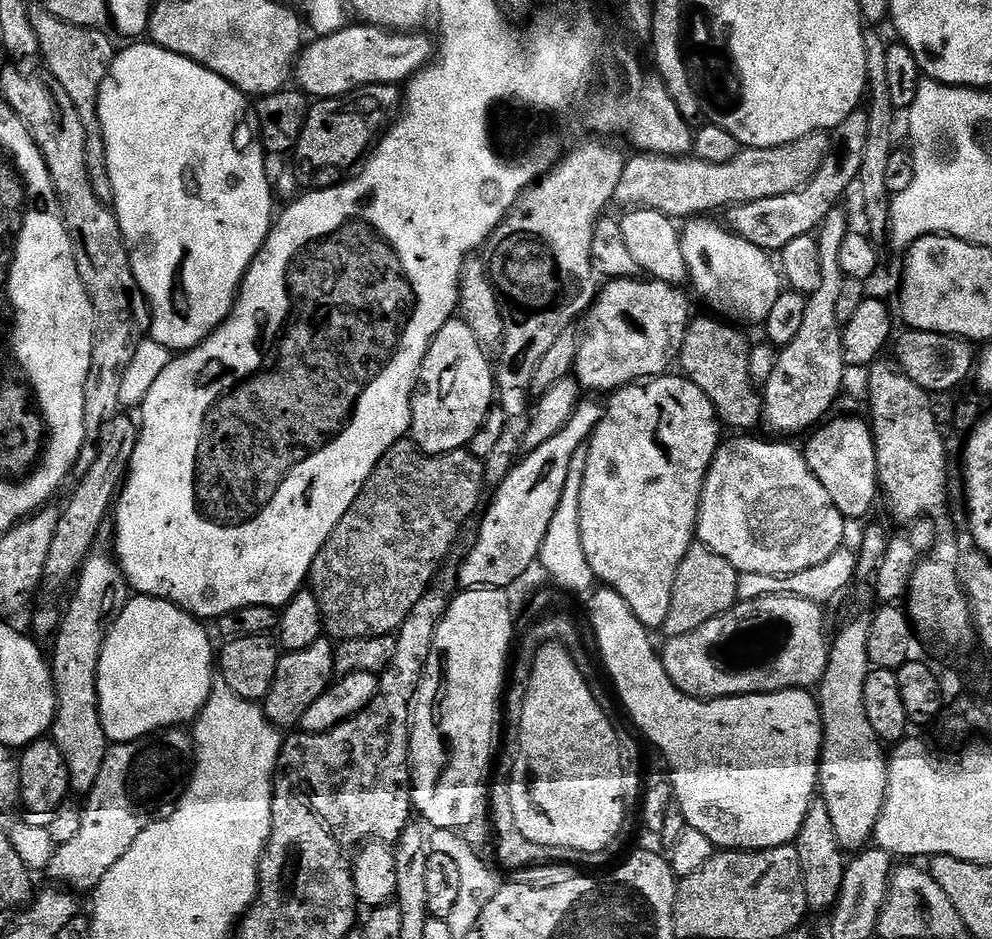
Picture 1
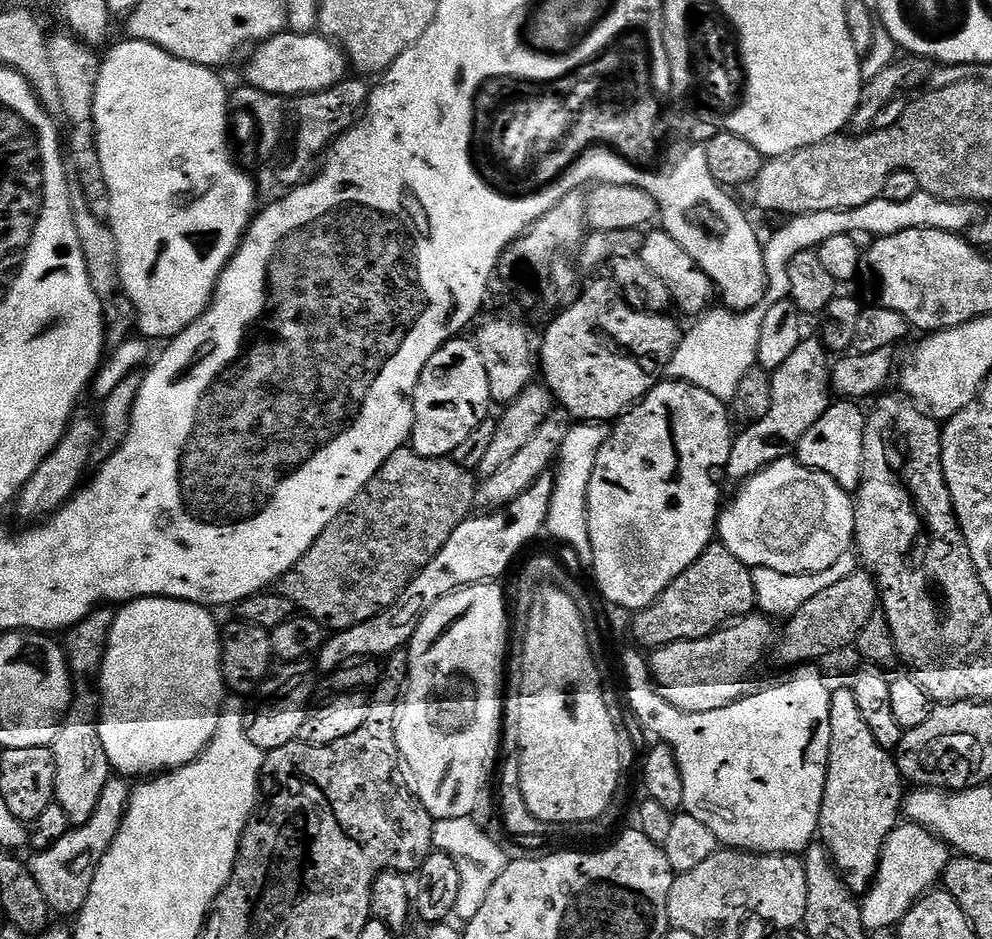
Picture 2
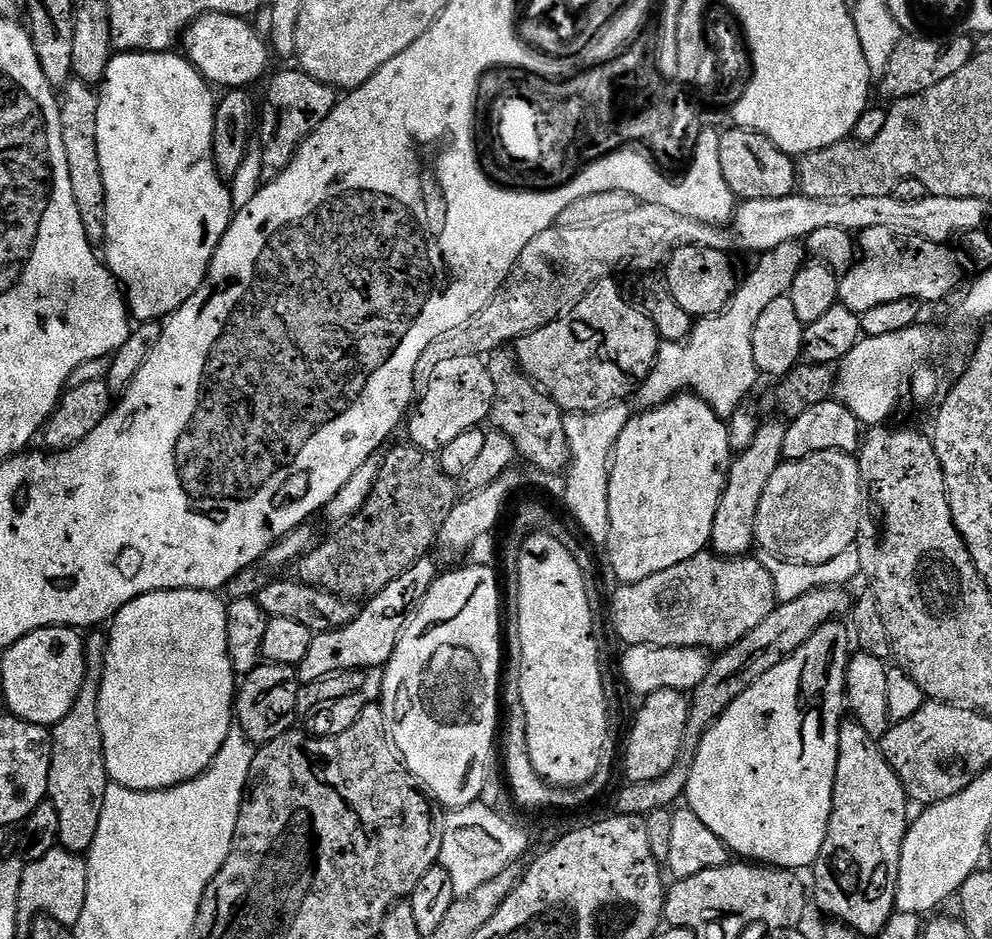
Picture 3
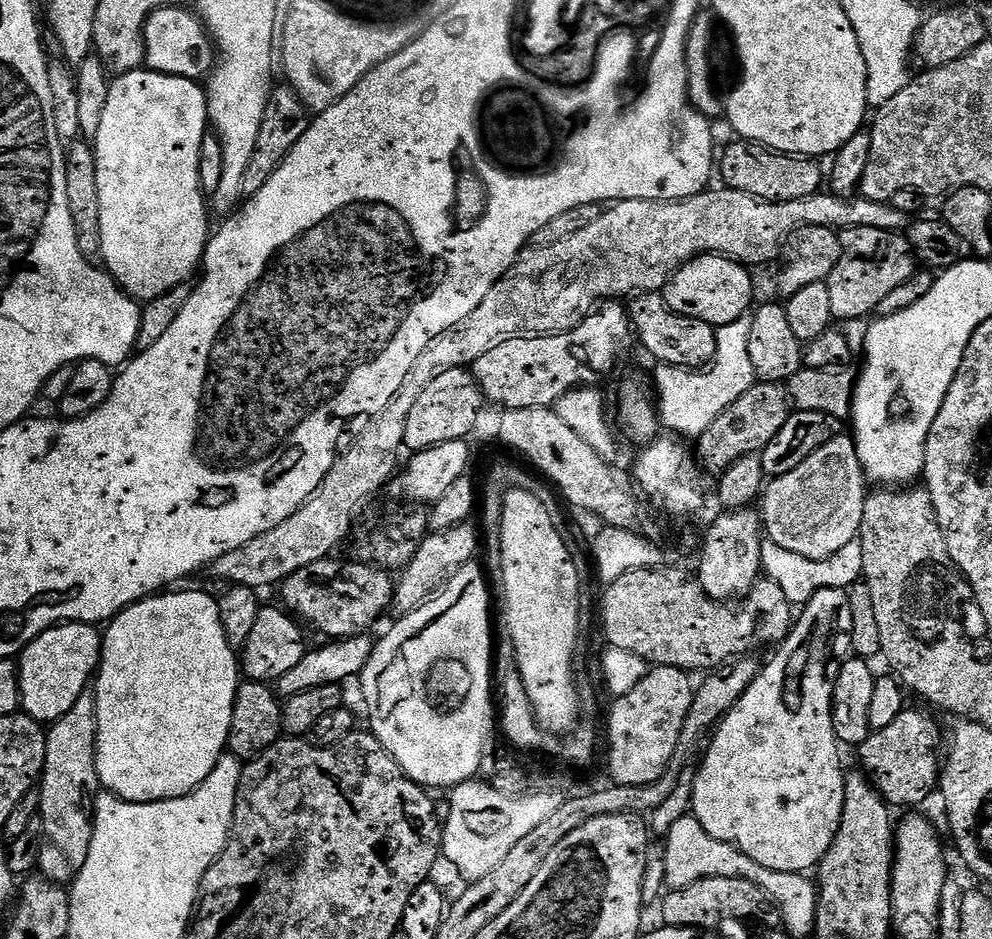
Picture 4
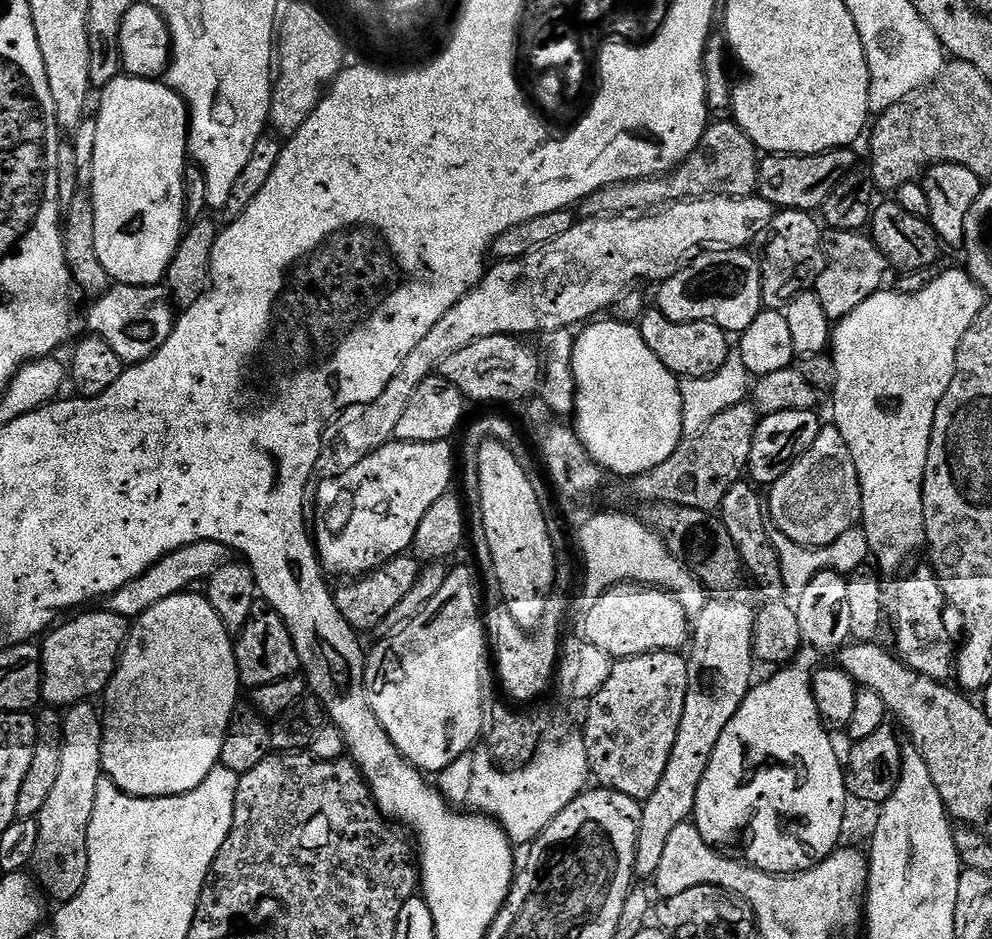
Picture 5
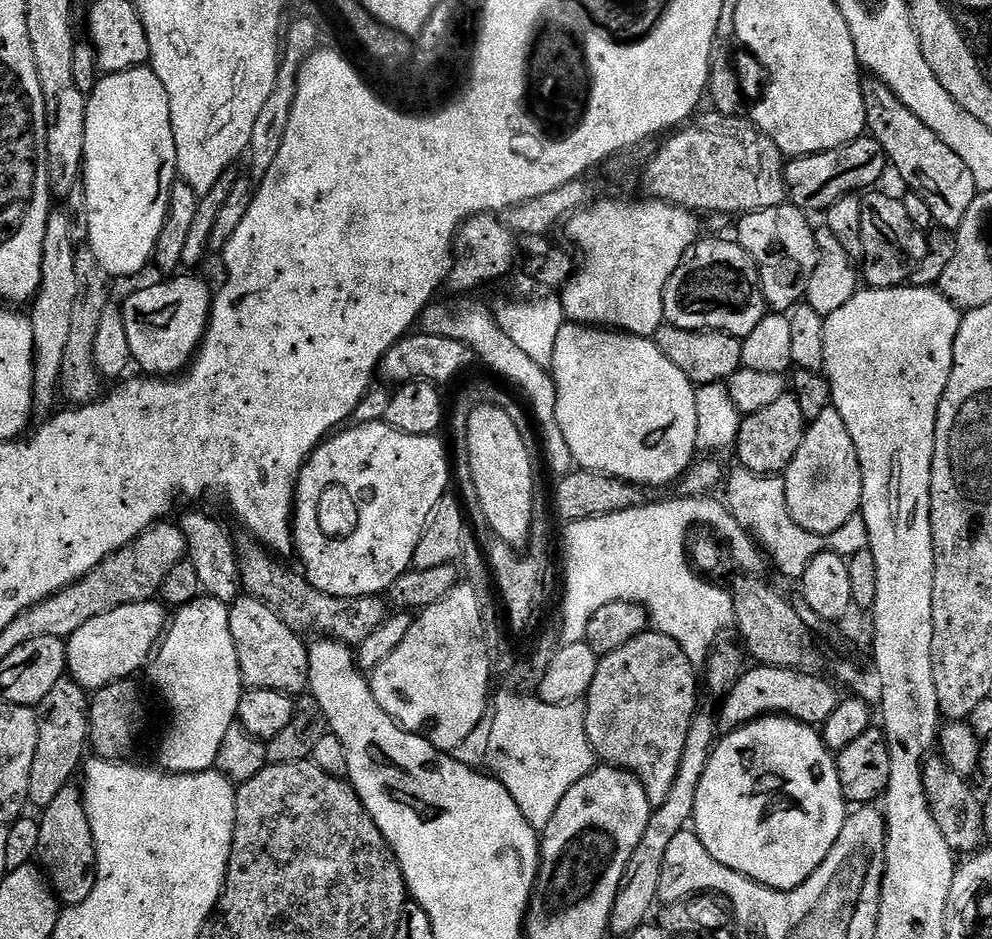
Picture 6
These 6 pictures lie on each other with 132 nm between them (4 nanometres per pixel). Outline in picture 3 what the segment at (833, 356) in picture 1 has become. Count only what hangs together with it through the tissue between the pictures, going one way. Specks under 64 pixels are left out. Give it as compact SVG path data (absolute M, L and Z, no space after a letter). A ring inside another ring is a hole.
M765 419L754 436L754 442L733 459L728 469L728 481L724 483L724 493L714 514L710 541L711 551L721 558L747 556L756 544L758 506L762 502L766 482L770 482L774 470L782 463L782 442L786 438L788 424L780 420Z

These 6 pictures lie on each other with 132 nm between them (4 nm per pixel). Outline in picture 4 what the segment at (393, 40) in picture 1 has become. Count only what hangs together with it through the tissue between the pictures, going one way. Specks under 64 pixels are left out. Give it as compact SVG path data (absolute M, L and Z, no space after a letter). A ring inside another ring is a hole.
M159 8L149 14L144 23L144 63L153 72L199 81L214 67L214 45L203 20L186 8Z

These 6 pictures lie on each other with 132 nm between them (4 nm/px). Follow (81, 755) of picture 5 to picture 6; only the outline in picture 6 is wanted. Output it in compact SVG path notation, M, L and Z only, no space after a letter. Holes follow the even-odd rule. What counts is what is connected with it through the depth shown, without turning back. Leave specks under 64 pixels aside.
M67 786L59 791L54 802L42 809L39 817L38 857L39 867L44 869L48 883L52 886L61 905L71 906L86 902L96 881L96 847L90 830L88 815L84 809L84 798L79 787Z

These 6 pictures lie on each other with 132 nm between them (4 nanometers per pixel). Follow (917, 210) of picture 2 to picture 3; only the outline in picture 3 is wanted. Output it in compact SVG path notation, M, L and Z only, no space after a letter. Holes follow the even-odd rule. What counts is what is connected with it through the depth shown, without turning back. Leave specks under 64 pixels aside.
M788 243L759 253L746 276L748 283L737 287L732 303L723 312L697 319L693 323L692 333L685 340L679 340L677 344L661 343L652 369L634 393L637 409L657 408L673 396L691 394L705 400L714 414L729 418L738 410L740 403L753 395L752 387L758 379L752 345L754 322L758 322L766 306L770 306L774 299L787 295L792 288L800 267L795 248L793 243Z

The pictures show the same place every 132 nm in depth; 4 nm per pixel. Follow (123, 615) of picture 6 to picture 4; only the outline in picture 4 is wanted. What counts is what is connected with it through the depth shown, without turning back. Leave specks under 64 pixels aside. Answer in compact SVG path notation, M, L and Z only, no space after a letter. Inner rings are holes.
M65 622L48 628L38 638L34 638L24 647L18 657L18 671L20 673L20 703L23 711L33 720L41 722L55 722L60 720L78 702L80 696L85 695L84 688L93 683L100 666L100 645L102 632L95 624L73 624Z

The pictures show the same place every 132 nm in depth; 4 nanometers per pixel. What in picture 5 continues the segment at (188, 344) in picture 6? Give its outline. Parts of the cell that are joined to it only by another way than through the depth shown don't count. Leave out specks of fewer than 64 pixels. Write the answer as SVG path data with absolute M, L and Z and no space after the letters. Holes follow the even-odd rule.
M116 284L88 308L89 333L105 340L125 362L148 360L172 336L178 319L177 309L167 287L129 288Z

